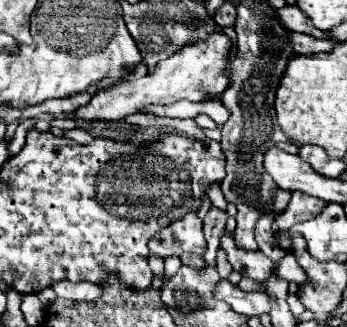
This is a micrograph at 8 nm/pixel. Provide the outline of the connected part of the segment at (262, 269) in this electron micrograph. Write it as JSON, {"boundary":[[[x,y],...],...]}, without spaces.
{"boundary":[[[225,231],[221,235],[221,247],[225,249],[227,259],[233,265],[233,269],[237,273],[241,273],[243,277],[249,277],[257,283],[263,283],[275,273],[271,259],[267,259],[261,251],[245,251],[245,249],[235,247],[233,233],[229,233],[229,231]]]}

